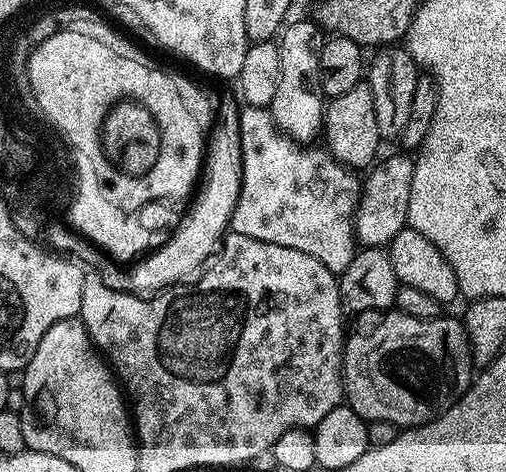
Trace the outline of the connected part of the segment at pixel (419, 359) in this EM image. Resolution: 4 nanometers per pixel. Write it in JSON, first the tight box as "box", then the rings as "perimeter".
{"box":[343,311,473,427],"perimeter":[[[391,311],[386,314],[387,317],[380,325],[372,327],[368,333],[355,333],[346,338],[345,348],[343,350],[343,392],[345,394],[346,404],[351,406],[351,410],[357,415],[361,415],[363,420],[370,423],[373,421],[384,421],[393,423],[400,427],[414,427],[424,425],[427,421],[432,421],[440,413],[445,412],[454,401],[459,400],[459,396],[469,388],[473,380],[473,366],[471,364],[471,348],[467,346],[467,333],[463,329],[463,322],[458,316],[446,317],[440,315],[429,319],[413,319],[413,315],[405,315],[398,311]]]}

